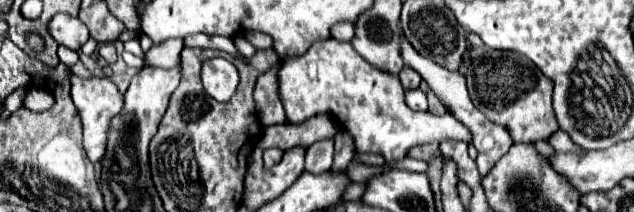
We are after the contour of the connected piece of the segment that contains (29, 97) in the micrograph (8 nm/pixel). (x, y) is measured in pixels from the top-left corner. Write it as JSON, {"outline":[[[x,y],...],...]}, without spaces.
{"outline":[[[31,87],[26,96],[23,105],[31,111],[45,111],[51,109],[54,104],[54,97],[49,90]]]}

